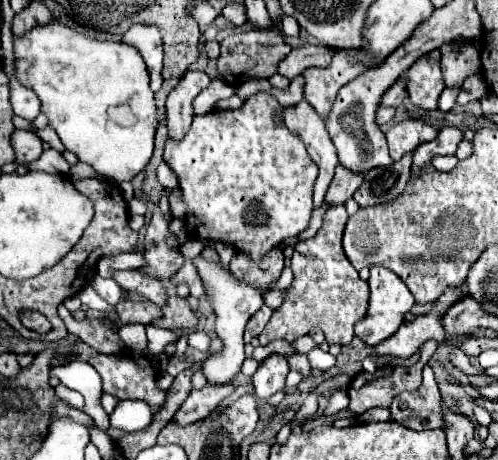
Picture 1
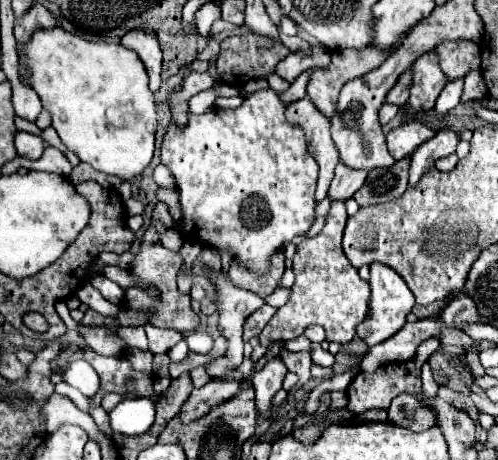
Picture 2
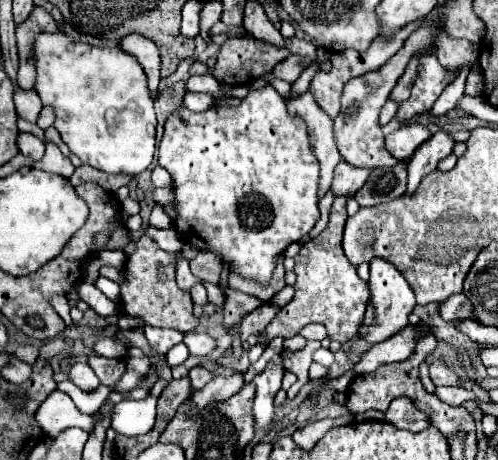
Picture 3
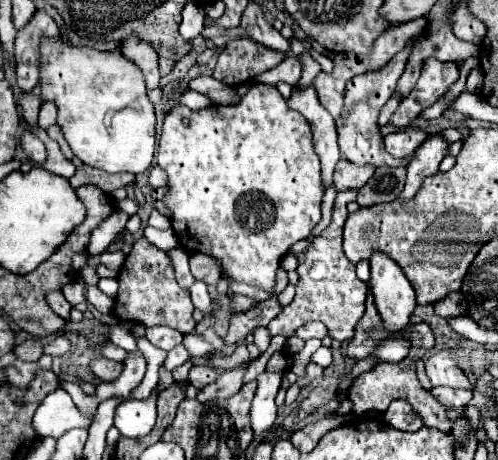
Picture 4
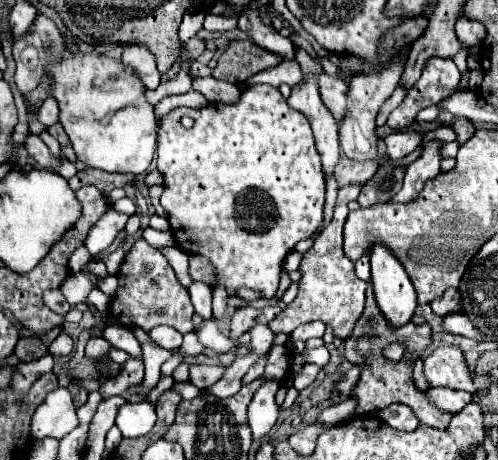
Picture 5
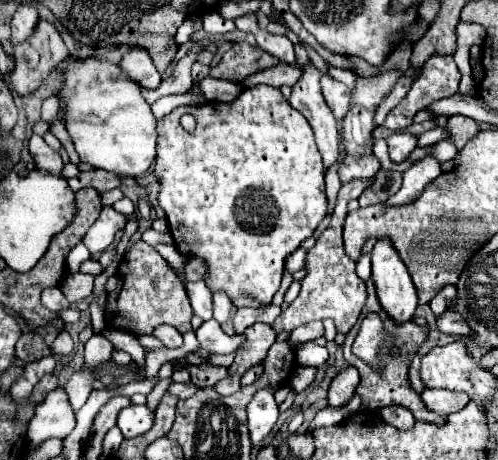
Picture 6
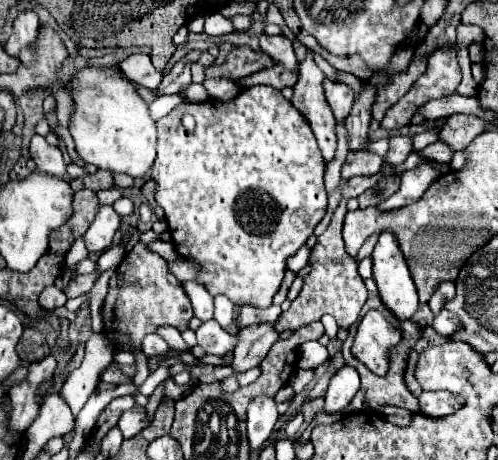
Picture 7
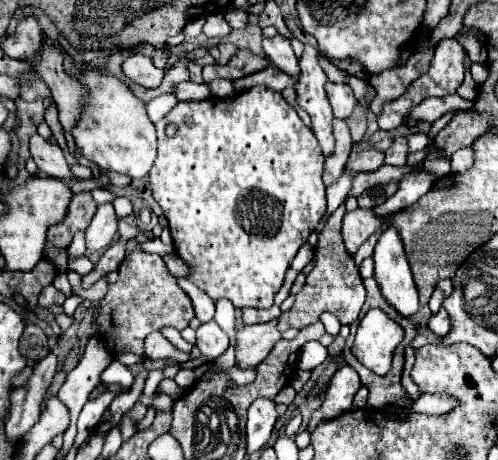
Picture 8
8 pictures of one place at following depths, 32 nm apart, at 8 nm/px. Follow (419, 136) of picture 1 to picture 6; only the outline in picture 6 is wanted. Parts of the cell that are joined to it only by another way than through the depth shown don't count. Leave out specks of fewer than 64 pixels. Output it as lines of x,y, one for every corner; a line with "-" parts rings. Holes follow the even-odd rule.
396,132
392,136
386,138
388,142
388,154
390,154
390,160
400,164
408,158
408,154
416,148
416,136
408,134
408,132

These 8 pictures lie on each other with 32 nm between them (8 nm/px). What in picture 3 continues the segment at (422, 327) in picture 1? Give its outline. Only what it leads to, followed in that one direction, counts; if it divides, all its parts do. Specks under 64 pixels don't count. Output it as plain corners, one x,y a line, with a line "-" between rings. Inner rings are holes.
408,324
404,330
400,330
392,338
380,342
380,344
374,344
372,350
354,366
356,375
370,373
372,370
376,370
380,364
386,364
386,362
406,360
412,354
414,338
416,338
416,332
412,332
412,328
414,326

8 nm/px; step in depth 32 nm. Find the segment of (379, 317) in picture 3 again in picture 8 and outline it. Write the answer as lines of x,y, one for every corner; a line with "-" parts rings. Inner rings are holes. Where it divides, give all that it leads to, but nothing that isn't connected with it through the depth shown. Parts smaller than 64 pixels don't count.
390,226
382,232
372,258
376,266
374,278
380,284
384,298
402,316
408,318
410,314
414,314
418,310
418,292
398,228

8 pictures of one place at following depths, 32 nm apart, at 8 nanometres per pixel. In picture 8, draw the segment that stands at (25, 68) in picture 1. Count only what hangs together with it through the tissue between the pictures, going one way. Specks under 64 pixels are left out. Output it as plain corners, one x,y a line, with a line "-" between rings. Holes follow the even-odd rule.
88,72
84,84
90,88
90,104
84,108
78,126
72,130
82,156
100,168
126,174
134,180
146,178
156,160
156,128
148,120
144,102
138,100
118,78

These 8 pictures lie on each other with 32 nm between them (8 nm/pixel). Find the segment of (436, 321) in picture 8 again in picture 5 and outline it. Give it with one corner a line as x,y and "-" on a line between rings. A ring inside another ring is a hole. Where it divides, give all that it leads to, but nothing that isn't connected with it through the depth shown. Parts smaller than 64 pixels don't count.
446,314
442,328
444,328
444,332
460,334
460,336
474,338
480,342
480,332
476,332
476,328
472,328
472,324
468,324
468,320
464,320
464,316
460,316
460,314

